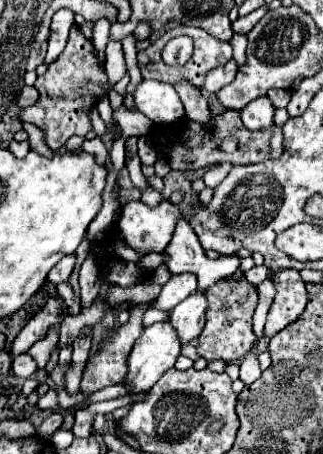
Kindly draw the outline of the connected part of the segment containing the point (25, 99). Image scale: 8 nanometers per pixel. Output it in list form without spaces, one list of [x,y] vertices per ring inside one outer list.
[[[25,86],[25,88],[21,90],[21,96],[19,96],[19,100],[17,100],[17,106],[19,106],[19,108],[31,106],[33,102],[37,102],[37,98],[39,98],[39,92],[37,92],[33,86]]]

